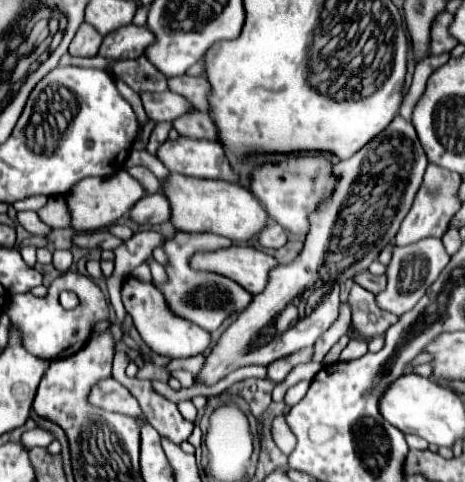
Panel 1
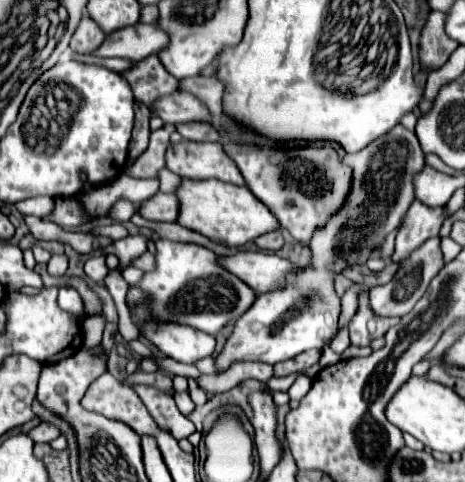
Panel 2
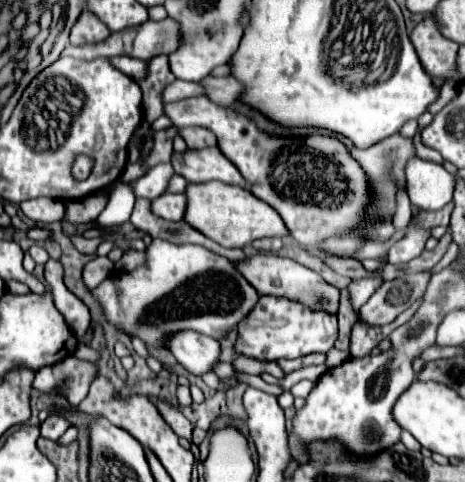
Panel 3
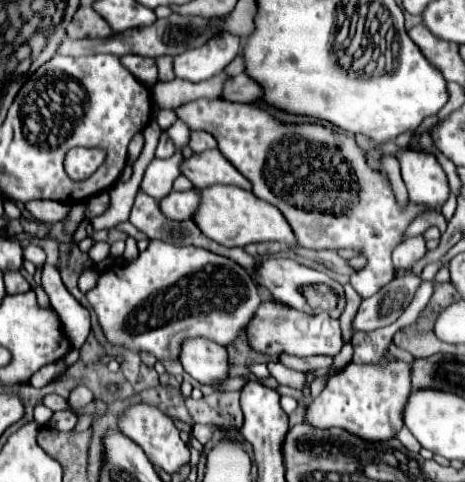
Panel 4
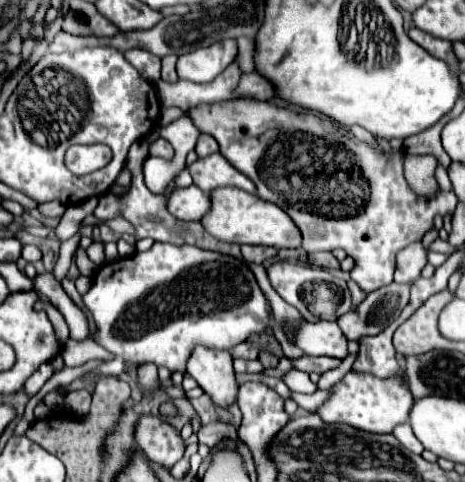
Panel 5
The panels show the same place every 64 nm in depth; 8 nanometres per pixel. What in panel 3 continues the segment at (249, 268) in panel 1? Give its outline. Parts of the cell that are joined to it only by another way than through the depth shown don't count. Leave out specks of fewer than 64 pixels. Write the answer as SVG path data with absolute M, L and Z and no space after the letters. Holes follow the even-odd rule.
M256 254L256 256L248 256L248 260L240 260L234 262L238 272L244 274L244 278L258 290L258 294L272 294L272 296L286 296L292 300L298 300L306 306L314 306L314 308L328 308L330 312L338 310L338 298L340 292L326 284L316 272L308 270L306 266L290 260L290 258L282 258L276 254Z

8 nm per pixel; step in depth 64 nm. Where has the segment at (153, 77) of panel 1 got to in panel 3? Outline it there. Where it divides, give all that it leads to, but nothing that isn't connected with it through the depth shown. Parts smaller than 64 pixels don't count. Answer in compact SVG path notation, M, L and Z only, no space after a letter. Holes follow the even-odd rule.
M154 56L148 62L148 76L136 80L142 90L145 118L149 124L163 114L162 92L172 80L176 80L176 76L170 72L166 56Z

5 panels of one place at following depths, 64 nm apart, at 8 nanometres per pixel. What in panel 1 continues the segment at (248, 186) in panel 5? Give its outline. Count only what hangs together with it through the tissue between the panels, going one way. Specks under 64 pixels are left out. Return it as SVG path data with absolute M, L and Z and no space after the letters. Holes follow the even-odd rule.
M180 136L176 140L166 140L156 158L170 170L194 178L218 178L228 182L238 182L230 168L226 152L216 140L196 140Z

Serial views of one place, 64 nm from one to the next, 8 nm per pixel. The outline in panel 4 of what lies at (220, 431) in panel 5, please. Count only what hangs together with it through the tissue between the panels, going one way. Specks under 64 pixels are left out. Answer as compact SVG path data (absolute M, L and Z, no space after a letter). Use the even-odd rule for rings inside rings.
M194 424L194 428L192 428L192 434L194 434L194 438L196 438L200 444L206 444L206 440L210 440L210 436L212 436L212 432L214 432L214 430L216 430L214 426Z

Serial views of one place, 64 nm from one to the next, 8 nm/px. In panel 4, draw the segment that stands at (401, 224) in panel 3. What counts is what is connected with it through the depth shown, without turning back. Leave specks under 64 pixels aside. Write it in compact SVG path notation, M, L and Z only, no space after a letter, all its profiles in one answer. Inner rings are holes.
M384 155L382 156L382 168L388 175L397 202L401 206L405 206L409 197L406 186L401 177L398 160L391 155Z

